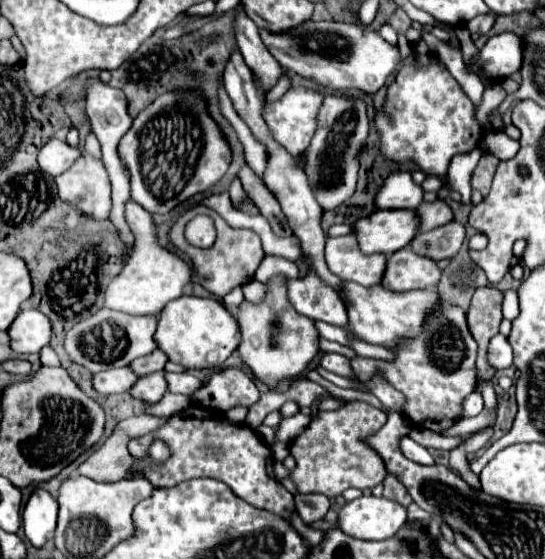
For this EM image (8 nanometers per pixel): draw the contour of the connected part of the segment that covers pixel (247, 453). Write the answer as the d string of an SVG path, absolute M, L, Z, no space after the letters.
M197 405L187 407L185 411L175 413L163 427L157 431L139 437L129 443L129 453L133 457L143 457L153 439L163 439L171 447L171 459L163 465L149 467L143 475L155 487L171 487L193 477L213 477L231 487L235 495L247 503L281 515L287 519L287 513L295 509L293 495L275 479L273 473L273 455L271 449L261 443L261 437L247 425L231 425L219 411L203 409Z

